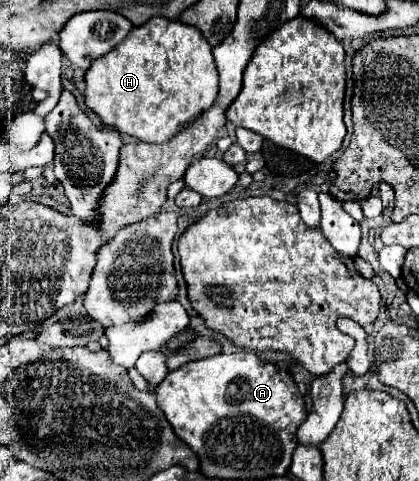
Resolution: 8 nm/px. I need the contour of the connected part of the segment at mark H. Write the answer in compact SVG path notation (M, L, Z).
M153 17L145 25L133 27L121 45L89 67L85 73L85 105L103 123L115 127L119 133L131 135L139 141L165 143L165 139L171 139L177 131L185 129L193 119L197 119L201 111L207 111L207 107L213 105L219 87L219 75L211 51L213 47L197 27L165 17Z

